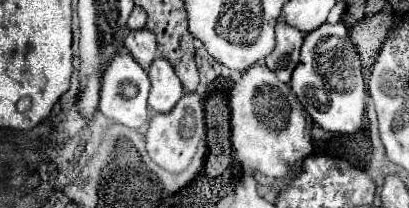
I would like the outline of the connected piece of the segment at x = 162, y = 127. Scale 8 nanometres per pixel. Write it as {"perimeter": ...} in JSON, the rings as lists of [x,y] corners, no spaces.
{"perimeter":[[[185,93],[179,103],[173,107],[173,111],[169,113],[157,113],[151,117],[149,121],[149,131],[147,131],[147,151],[151,155],[151,159],[171,171],[171,173],[179,173],[183,171],[195,151],[197,151],[197,143],[205,137],[205,113],[203,113],[203,101],[199,93]]]}

